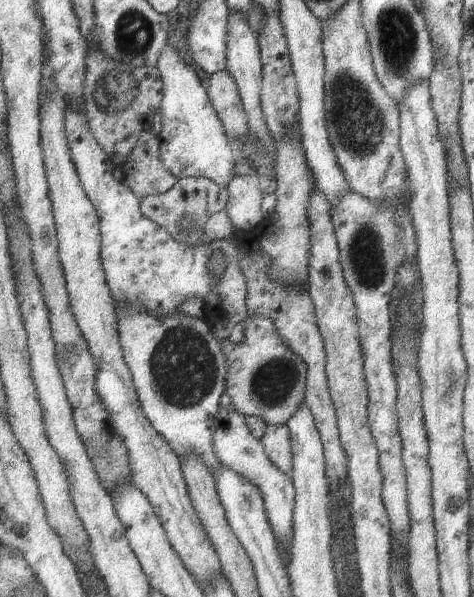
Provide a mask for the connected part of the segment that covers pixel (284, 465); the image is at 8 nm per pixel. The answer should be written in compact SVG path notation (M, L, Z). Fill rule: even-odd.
M288 425L269 426L263 440L268 457L281 469L281 472L292 475L294 469L292 451L292 432Z

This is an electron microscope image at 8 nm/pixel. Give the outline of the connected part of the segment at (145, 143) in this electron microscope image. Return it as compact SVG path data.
M151 129L146 130L133 154L120 166L125 174L123 183L132 189L140 200L151 195L165 194L180 182L180 179L165 168L160 144L159 135Z

